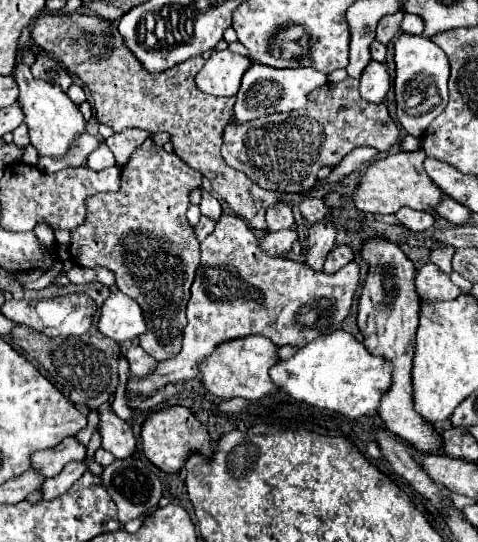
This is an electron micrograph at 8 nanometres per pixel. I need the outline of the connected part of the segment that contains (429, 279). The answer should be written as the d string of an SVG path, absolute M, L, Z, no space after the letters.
M432 262L420 268L416 276L416 292L426 300L454 300L462 294L462 290L452 284L450 276Z

